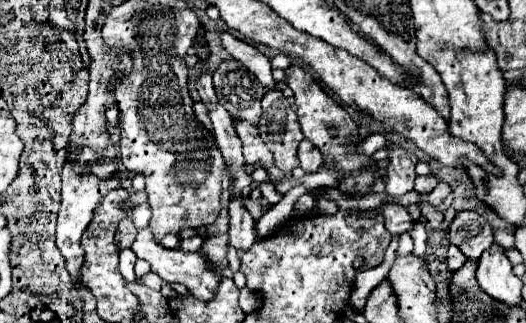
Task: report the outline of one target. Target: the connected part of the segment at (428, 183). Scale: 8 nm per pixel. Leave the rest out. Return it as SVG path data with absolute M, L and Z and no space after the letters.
M417 177L417 181L415 181L415 191L417 191L419 195L431 193L437 183L439 183L439 181L437 181L435 177Z

